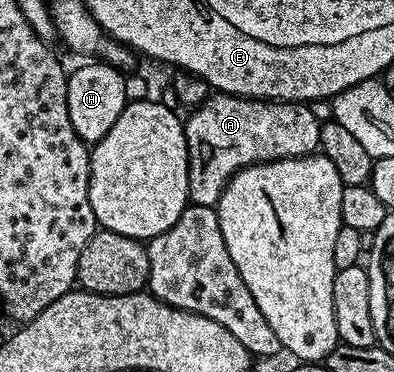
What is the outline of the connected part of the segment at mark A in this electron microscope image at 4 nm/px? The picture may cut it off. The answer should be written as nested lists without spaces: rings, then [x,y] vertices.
[[[211,94],[185,116],[188,141],[190,203],[217,208],[218,198],[236,172],[254,163],[294,159],[319,148],[321,120],[309,104],[243,99],[241,95]]]

